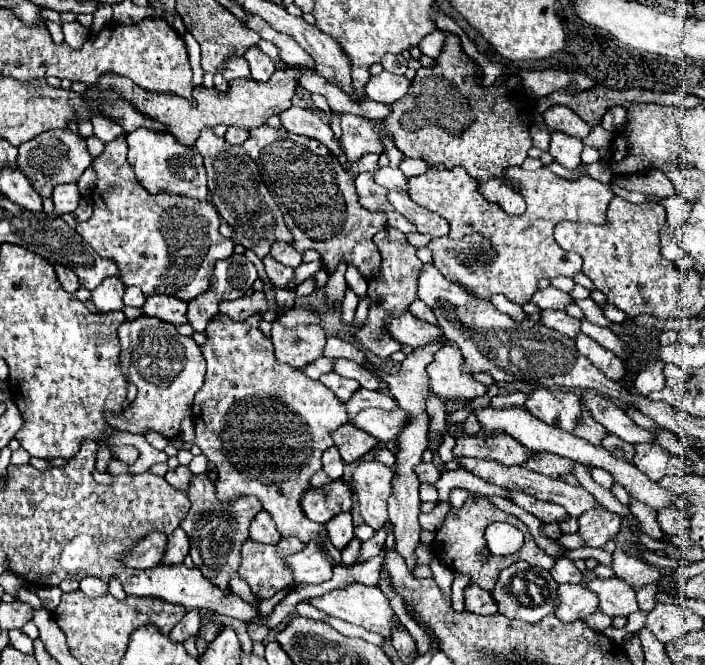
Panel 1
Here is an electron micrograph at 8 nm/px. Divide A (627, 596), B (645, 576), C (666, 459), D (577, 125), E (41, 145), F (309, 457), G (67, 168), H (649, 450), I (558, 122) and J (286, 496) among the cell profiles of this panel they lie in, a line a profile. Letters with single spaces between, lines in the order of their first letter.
A
B
C H
D I
E G
F J

